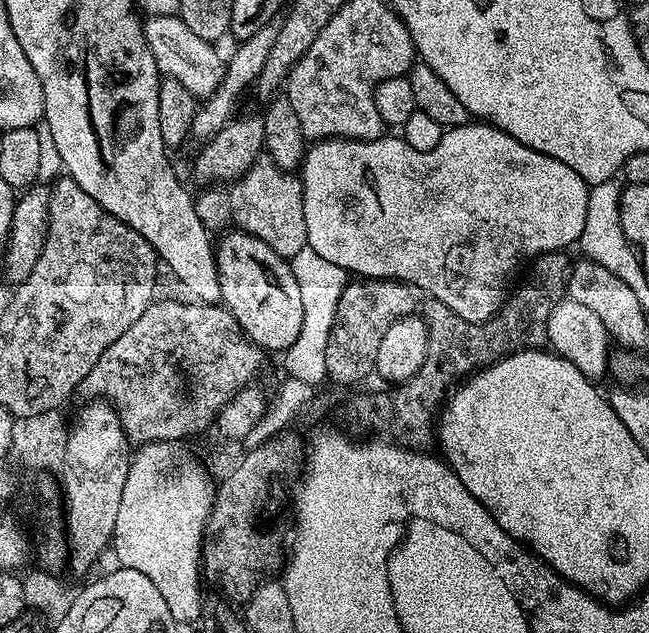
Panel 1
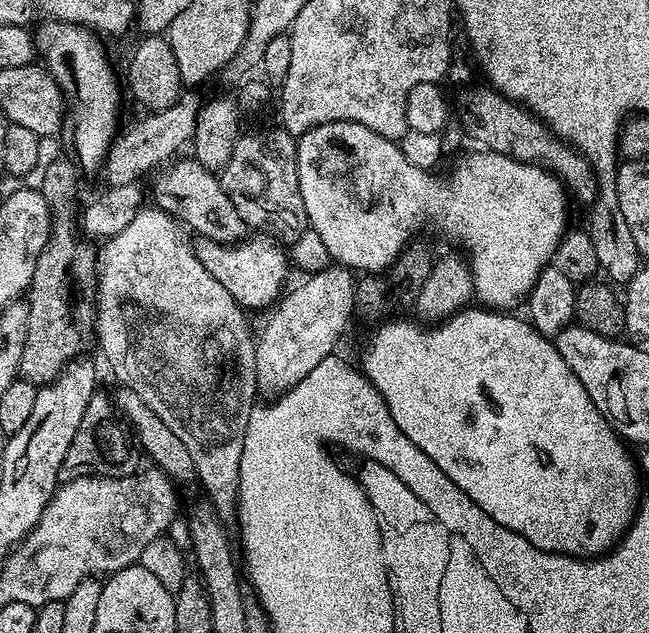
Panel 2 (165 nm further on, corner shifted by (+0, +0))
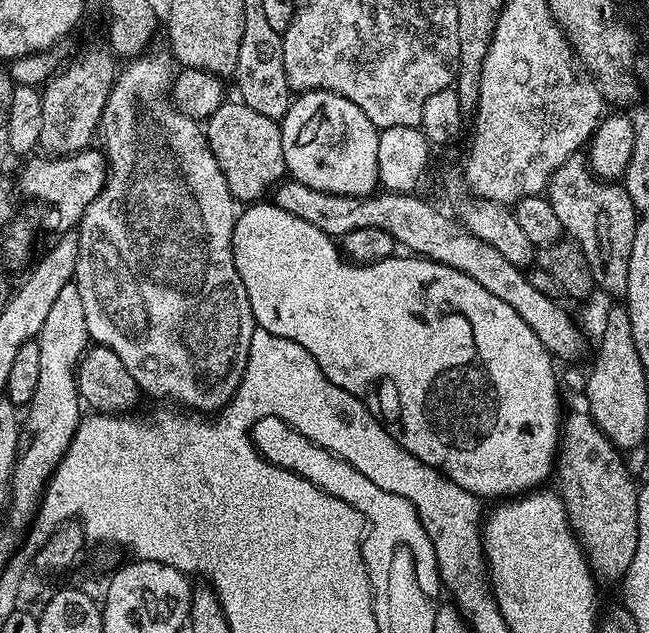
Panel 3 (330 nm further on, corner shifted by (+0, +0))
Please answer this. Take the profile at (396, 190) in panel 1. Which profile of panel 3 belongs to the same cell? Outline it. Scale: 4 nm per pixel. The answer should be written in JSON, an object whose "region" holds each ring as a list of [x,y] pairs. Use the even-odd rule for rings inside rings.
{"region":[[[301,92],[289,103],[288,113],[279,121],[282,134],[282,154],[288,167],[287,175],[319,192],[342,194],[343,196],[371,196],[380,184],[378,170],[378,142],[380,133],[350,102],[333,92]]]}

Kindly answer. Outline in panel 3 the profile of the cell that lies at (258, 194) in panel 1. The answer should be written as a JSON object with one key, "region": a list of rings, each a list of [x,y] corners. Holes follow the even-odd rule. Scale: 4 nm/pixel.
{"region":[[[225,102],[208,117],[206,135],[226,186],[237,201],[263,201],[285,179],[288,167],[282,154],[280,126],[277,121],[266,118],[266,114],[258,114],[258,110],[250,110],[250,106],[239,102]]]}

